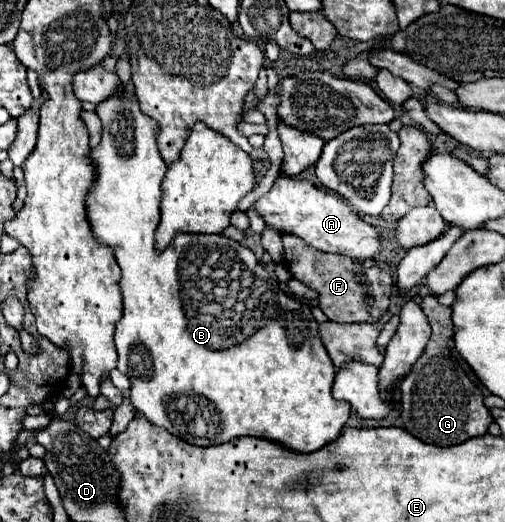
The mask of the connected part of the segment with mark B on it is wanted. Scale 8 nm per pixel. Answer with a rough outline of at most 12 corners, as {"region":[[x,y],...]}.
{"region":[[98,103],[94,239],[150,423],[312,453],[350,405],[310,307],[224,235],[158,253],[160,125]]}

